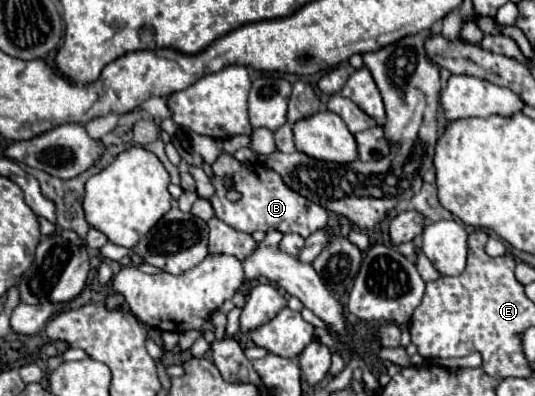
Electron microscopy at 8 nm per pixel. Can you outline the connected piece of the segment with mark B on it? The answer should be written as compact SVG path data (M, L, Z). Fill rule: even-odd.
M221 153L217 157L217 161L211 165L211 169L213 169L211 183L215 187L215 195L209 199L209 203L213 205L215 217L237 231L253 233L253 231L277 229L281 233L299 233L301 237L309 237L311 233L323 229L327 223L327 211L321 205L317 205L317 203L305 199L303 195L295 193L293 189L289 189L283 183L281 175L263 163L253 163L247 169L233 155ZM229 189L237 191L241 195L241 199L229 201L227 199Z

